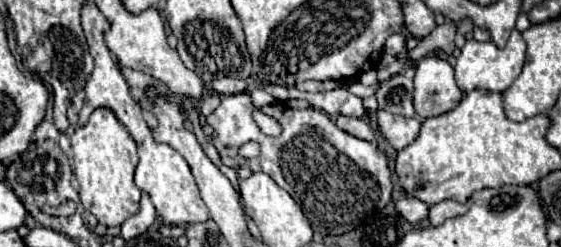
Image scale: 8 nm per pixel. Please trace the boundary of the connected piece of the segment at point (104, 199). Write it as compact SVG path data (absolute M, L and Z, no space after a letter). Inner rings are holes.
M96 109L84 127L76 127L76 131L72 135L72 167L74 167L74 173L80 183L82 205L98 219L98 223L102 223L106 227L122 225L128 217L132 217L138 211L140 189L134 185L136 163L138 163L136 143L132 141L128 131L122 127L122 123L116 119L116 115L110 109Z

